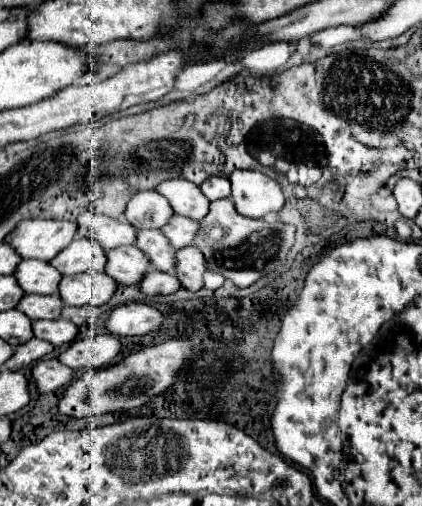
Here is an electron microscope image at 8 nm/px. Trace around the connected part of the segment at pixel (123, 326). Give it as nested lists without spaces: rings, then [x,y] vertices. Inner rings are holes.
[[[126,303],[110,313],[106,327],[116,337],[132,337],[156,331],[162,323],[164,315],[156,307],[146,303]]]

